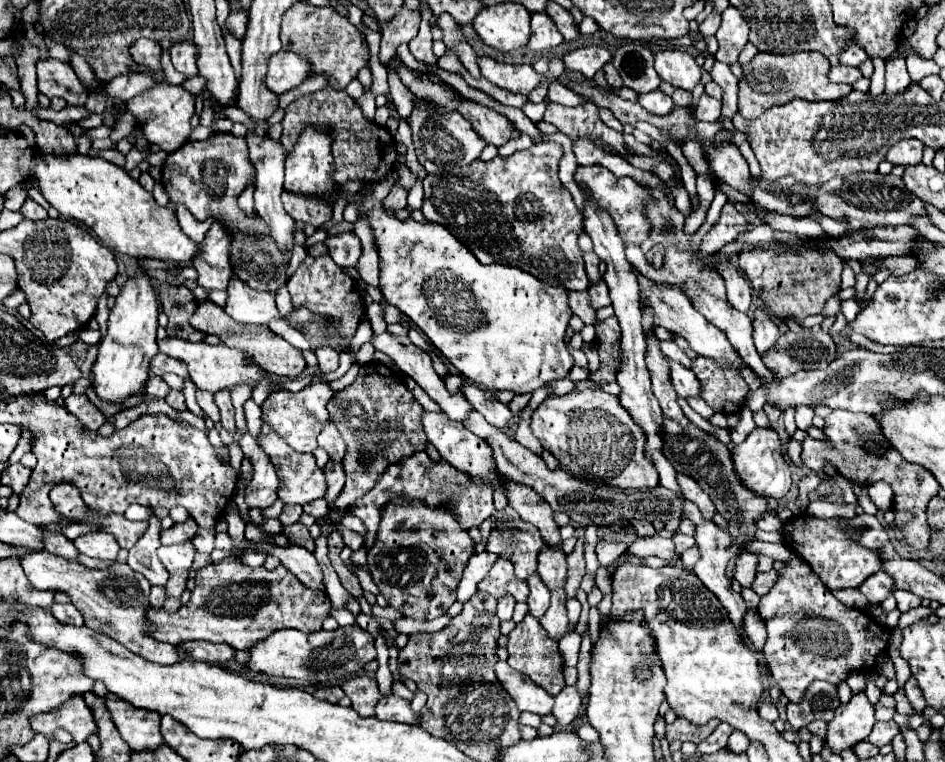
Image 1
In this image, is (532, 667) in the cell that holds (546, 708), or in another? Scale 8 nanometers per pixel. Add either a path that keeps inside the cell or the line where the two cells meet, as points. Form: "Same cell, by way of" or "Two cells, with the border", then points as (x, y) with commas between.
Two cells, with the border (507, 661), (514, 670), (528, 676), (534, 684), (547, 690), (548, 694), (554, 697)

